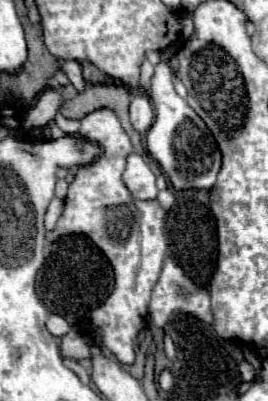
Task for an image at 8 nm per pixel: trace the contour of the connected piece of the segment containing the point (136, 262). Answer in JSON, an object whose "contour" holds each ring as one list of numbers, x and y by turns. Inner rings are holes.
{"contour":[[100,108,86,114,80,126,80,136,102,146,104,154,90,166,80,166,74,182,68,188,64,212,58,218,56,230,48,234,48,238,58,238,72,232,82,232,94,240,94,244,106,254,114,268,114,290,112,294,98,306,92,314,92,326,96,328,92,338,98,346,106,346,122,364,134,362,134,338,138,330,146,324,150,290,152,288,136,288,136,274,140,270,140,210,136,208,136,200,128,194,128,188,122,180,126,158,132,152,132,142,124,132,118,116,110,108]]}

